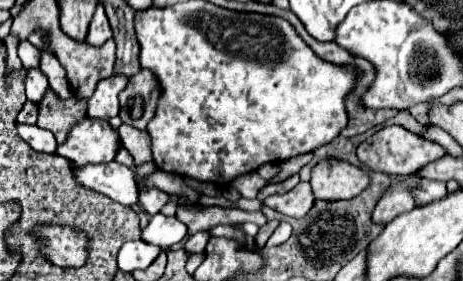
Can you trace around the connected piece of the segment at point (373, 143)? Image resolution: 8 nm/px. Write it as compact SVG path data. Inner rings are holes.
M387 126L383 130L379 130L373 136L369 136L365 142L361 142L357 148L357 156L367 168L371 168L375 172L385 172L389 176L405 176L409 172L417 172L423 166L427 166L431 160L439 160L445 154L447 152L439 144L427 142L421 136L407 132L401 126Z

